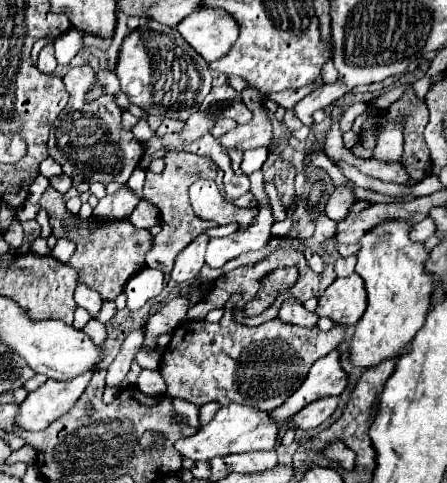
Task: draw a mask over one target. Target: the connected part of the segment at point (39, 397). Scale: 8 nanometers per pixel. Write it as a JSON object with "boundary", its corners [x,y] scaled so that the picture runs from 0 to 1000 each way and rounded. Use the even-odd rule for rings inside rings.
{"boundary":[[[190,768],[154,789],[101,789],[47,834],[38,880],[65,892],[101,888],[172,834],[204,781],[208,768]]]}

